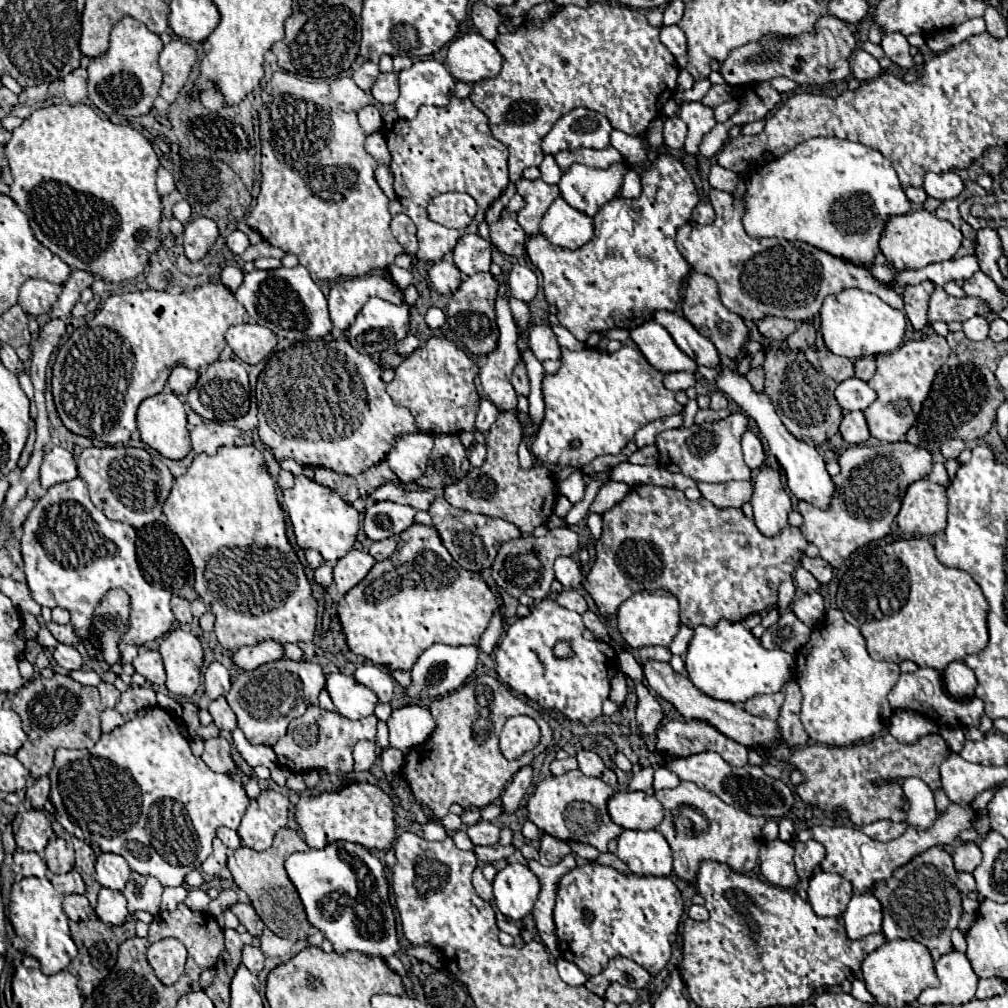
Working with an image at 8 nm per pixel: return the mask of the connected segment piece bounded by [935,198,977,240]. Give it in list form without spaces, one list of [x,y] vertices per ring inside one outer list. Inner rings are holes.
[[[955,198],[955,200],[945,200],[939,208],[937,208],[937,218],[941,218],[941,220],[949,220],[955,228],[959,228],[961,232],[963,232],[963,236],[965,238],[969,238],[969,240],[973,240],[975,238],[975,230],[961,218],[961,214],[959,214],[959,200]]]

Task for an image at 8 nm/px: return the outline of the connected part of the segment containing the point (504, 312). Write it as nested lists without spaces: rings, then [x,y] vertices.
[[[491,264],[489,270],[495,280],[499,282],[499,290],[497,290],[497,298],[495,298],[495,314],[497,314],[497,328],[499,328],[499,340],[493,352],[487,354],[487,362],[481,366],[481,374],[479,374],[479,382],[481,382],[481,390],[483,394],[503,412],[503,410],[515,410],[517,406],[517,396],[515,390],[511,388],[511,374],[515,364],[519,362],[519,350],[517,350],[517,328],[515,328],[515,320],[513,314],[509,310],[509,286],[507,286],[507,276],[503,272],[503,268],[499,264]]]

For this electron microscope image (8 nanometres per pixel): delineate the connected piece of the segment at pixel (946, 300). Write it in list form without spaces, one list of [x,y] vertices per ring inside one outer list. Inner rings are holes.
[[[935,288],[929,300],[929,322],[963,322],[973,318],[975,314],[987,316],[989,308],[983,304],[983,300],[975,300],[971,296],[965,298],[953,298],[943,288]]]

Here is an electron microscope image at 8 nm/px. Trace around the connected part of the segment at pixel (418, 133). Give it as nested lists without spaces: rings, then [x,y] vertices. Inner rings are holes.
[[[453,96],[451,102],[441,108],[437,108],[437,106],[419,108],[419,112],[413,120],[397,120],[393,130],[389,130],[385,138],[387,138],[389,152],[391,152],[389,168],[395,176],[397,198],[403,204],[403,214],[407,214],[417,226],[417,240],[419,240],[417,258],[437,262],[447,252],[451,252],[455,248],[455,242],[459,240],[459,236],[477,232],[477,224],[483,222],[487,206],[493,200],[497,200],[499,194],[509,184],[509,180],[507,180],[507,148],[503,148],[503,144],[491,136],[487,116],[479,108],[475,108],[469,98],[457,98],[457,96]],[[443,192],[467,192],[471,198],[475,198],[477,214],[475,214],[475,220],[467,228],[451,230],[451,228],[445,228],[445,226],[429,220],[427,204],[433,196],[439,196]]]

